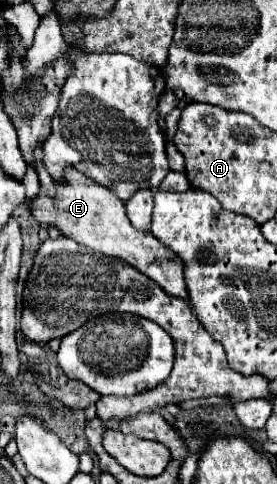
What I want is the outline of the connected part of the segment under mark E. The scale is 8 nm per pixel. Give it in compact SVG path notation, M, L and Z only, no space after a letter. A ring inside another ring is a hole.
M69 169L67 183L57 185L57 193L57 199L49 199L41 189L39 197L31 205L31 213L41 225L53 225L65 237L75 239L79 245L129 263L131 267L153 279L167 295L189 301L189 291L183 279L183 263L179 261L179 257L171 249L161 245L149 231L141 233L133 229L123 203L113 195L111 189L97 185L77 169Z

